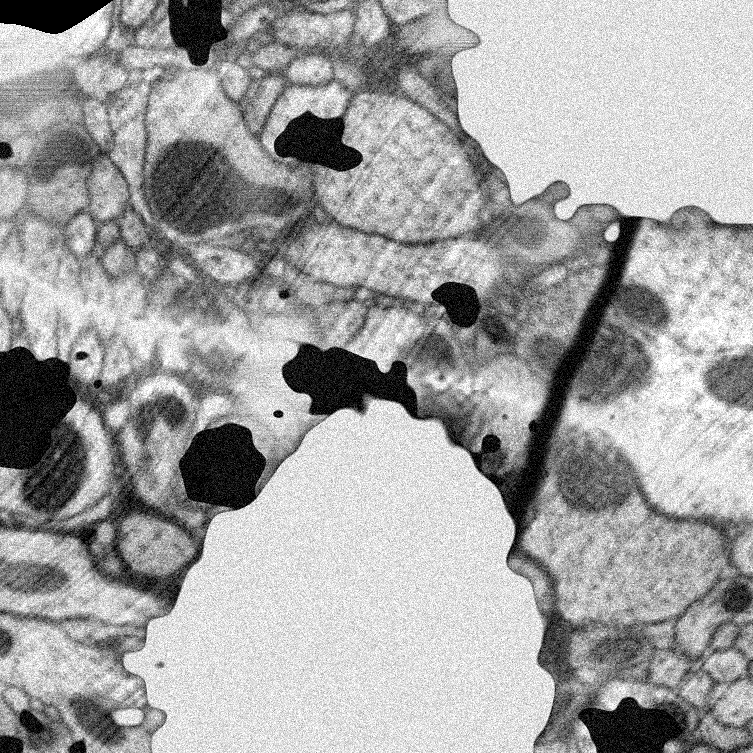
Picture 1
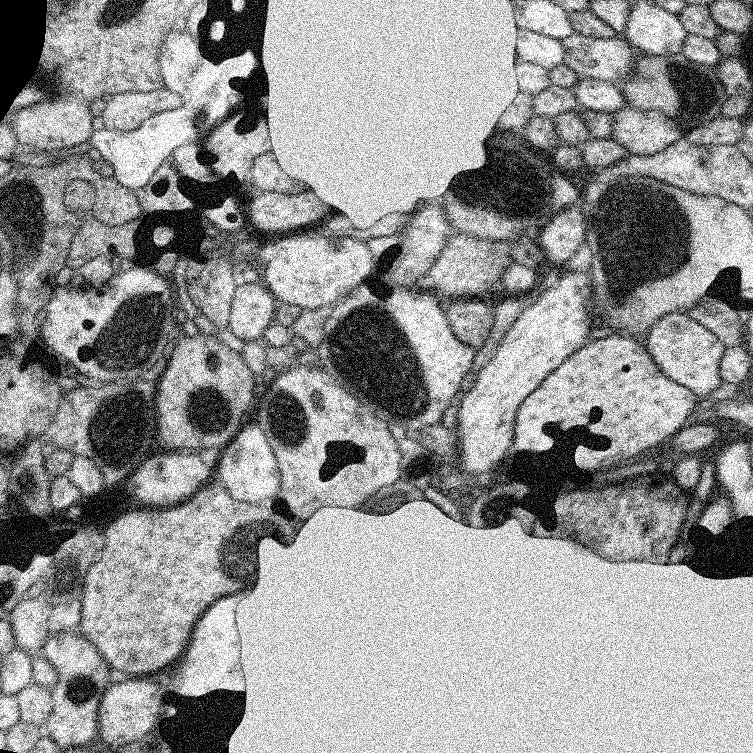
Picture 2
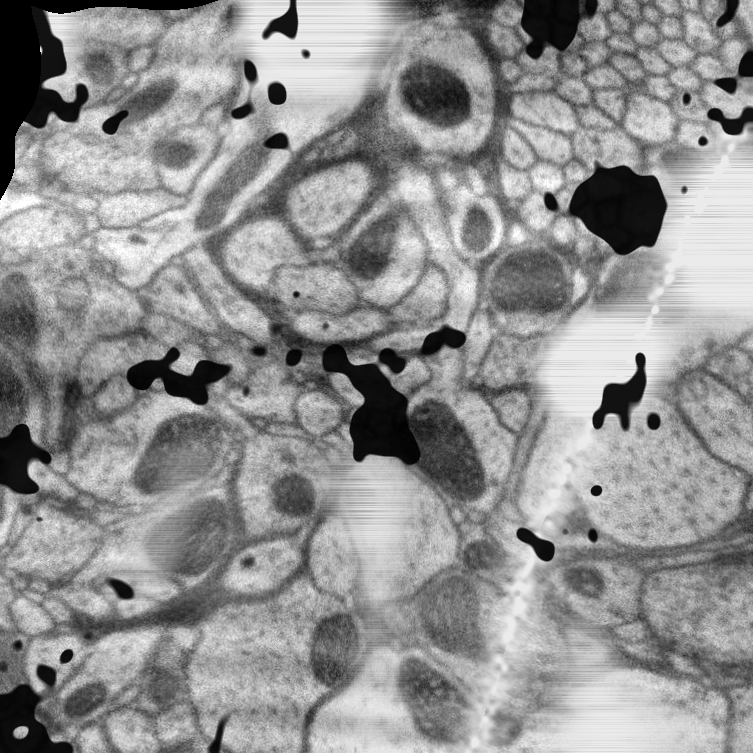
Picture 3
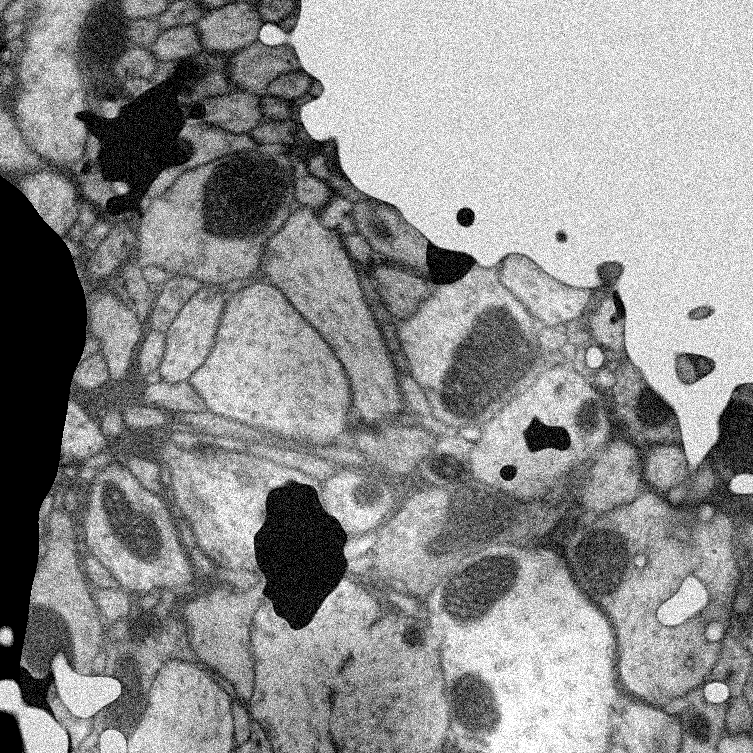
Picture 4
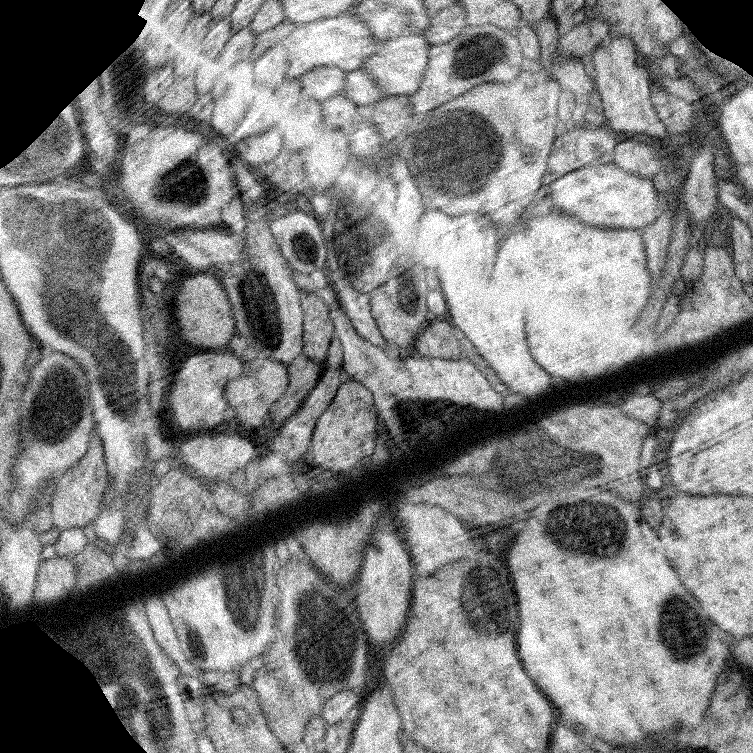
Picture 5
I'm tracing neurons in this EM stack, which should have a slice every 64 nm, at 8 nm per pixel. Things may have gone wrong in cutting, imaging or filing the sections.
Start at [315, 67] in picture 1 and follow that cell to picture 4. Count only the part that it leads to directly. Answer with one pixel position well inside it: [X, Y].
[150, 354]

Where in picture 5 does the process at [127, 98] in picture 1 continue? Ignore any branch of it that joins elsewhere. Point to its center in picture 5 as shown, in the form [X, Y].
[482, 54]

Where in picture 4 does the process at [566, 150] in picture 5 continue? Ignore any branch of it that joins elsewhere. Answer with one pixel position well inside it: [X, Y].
[174, 295]

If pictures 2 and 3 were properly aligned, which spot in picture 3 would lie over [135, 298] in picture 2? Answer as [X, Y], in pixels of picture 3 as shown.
[173, 420]

